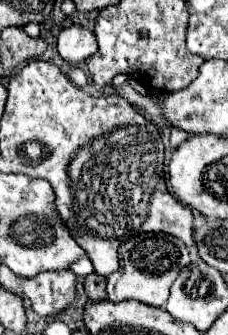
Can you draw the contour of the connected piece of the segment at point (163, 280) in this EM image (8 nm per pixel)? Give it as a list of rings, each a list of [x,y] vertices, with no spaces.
[[[143,232],[121,244],[119,248],[119,270],[107,276],[107,294],[109,300],[139,300],[149,306],[165,306],[169,298],[169,288],[179,276],[179,272],[189,264],[187,246],[175,238],[161,232]]]

